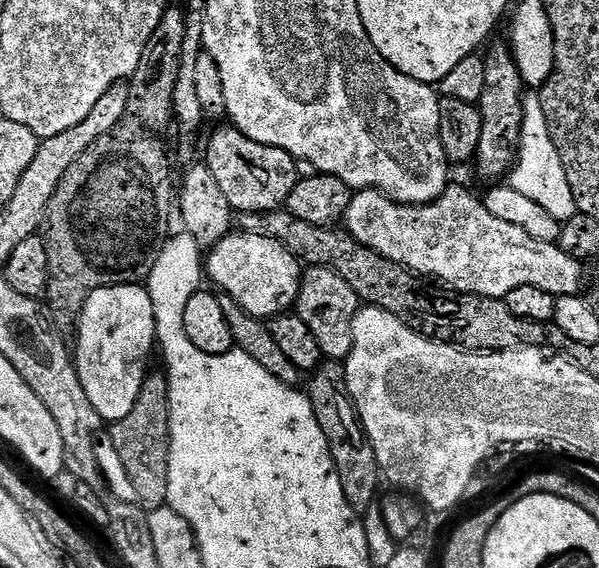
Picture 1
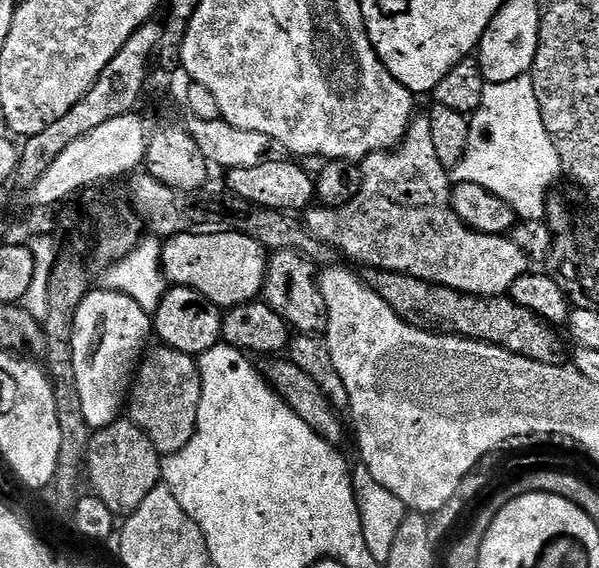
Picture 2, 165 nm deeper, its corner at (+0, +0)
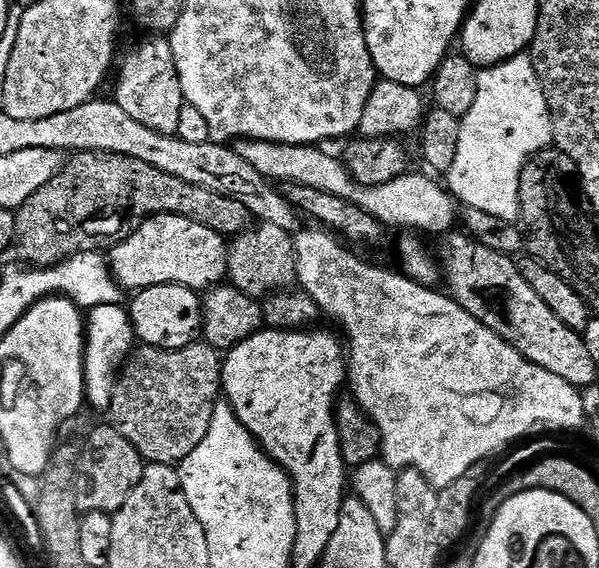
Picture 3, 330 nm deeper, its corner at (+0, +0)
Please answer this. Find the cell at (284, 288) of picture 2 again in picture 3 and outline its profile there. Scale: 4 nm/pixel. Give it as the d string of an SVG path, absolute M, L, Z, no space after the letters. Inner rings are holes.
M263 222L240 233L228 246L228 280L242 294L257 298L291 289L297 283L293 233Z

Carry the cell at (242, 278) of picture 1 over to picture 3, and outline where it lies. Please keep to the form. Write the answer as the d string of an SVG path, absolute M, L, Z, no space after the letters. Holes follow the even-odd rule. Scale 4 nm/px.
M174 214L149 216L141 220L119 242L113 243L110 267L121 289L177 284L197 290L215 288L228 280L229 241L210 226L193 224L190 218Z

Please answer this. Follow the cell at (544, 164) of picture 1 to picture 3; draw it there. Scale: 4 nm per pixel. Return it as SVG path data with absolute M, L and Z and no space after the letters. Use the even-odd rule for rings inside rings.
M521 54L492 68L485 68L478 78L478 95L474 98L474 106L470 106L470 114L463 116L460 122L458 154L454 157L454 166L450 166L446 173L446 187L464 208L482 210L507 224L516 224L520 220L522 170L531 156L553 147L553 144L550 110L531 55Z

